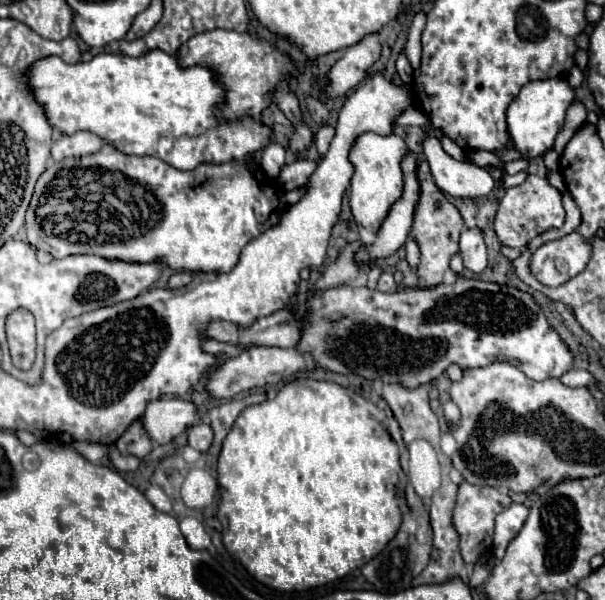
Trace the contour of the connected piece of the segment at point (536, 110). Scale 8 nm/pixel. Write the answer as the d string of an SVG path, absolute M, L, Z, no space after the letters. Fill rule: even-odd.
M548 78L536 80L522 86L516 100L508 106L508 132L512 136L512 144L522 152L524 158L536 158L548 152L554 146L554 138L564 124L564 116L568 106L574 102L576 92L564 78Z

